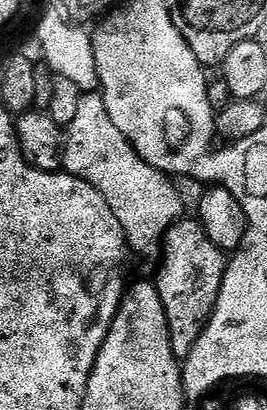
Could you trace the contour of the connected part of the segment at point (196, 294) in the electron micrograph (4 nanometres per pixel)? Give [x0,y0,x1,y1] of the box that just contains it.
[157,216,228,359]

